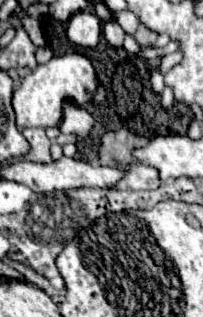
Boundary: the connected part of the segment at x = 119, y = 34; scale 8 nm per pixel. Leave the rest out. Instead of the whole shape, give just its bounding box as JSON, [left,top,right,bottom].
[103,23,125,49]

